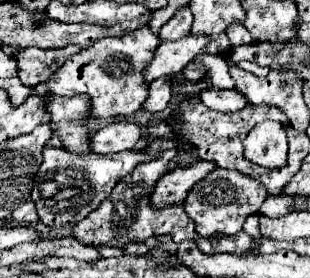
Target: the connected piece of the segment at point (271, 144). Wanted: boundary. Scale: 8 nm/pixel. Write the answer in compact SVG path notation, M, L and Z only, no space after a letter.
M263 121L249 131L243 141L243 154L247 161L265 167L279 169L287 163L287 135L281 123Z

